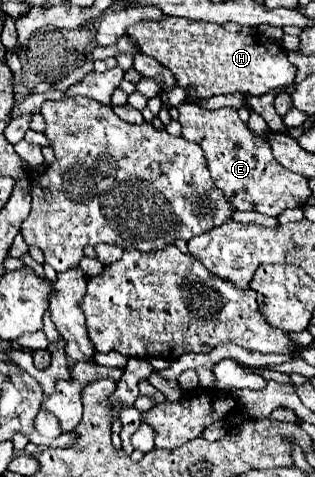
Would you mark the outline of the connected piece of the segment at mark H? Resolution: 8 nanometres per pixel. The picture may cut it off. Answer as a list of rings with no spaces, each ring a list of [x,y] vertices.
[[[162,17],[158,21],[140,21],[132,25],[126,29],[126,35],[136,43],[140,53],[154,57],[160,65],[164,65],[174,73],[176,85],[188,89],[186,103],[196,103],[202,99],[210,99],[214,95],[230,95],[230,93],[264,95],[276,87],[290,85],[296,75],[296,67],[288,61],[286,51],[278,43],[258,35],[228,33],[224,31],[224,27],[218,27],[214,23],[190,23],[190,21],[186,23],[186,19]]]

